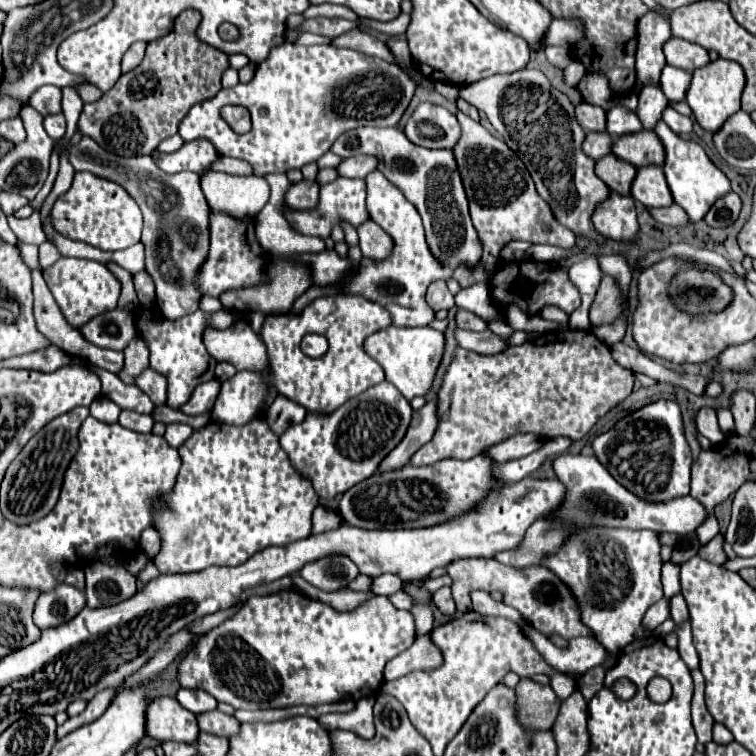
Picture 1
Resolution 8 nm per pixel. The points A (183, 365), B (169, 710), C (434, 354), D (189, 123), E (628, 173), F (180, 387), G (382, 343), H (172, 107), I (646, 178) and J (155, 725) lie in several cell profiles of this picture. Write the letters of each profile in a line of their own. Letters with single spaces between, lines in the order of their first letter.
A F
B J
C G
D
E
H
I

